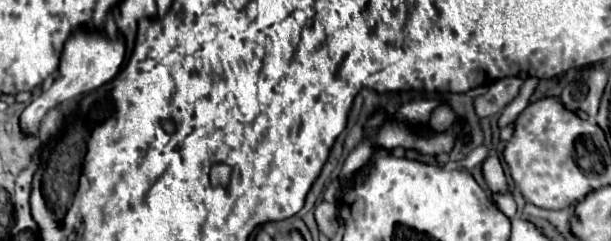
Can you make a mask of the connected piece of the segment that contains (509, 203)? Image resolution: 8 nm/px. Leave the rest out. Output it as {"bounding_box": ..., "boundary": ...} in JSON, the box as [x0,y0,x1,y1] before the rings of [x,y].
{"bounding_box":[494,193,516,217],"boundary":[[[504,193],[504,195],[494,195],[494,201],[496,201],[496,207],[506,215],[506,217],[514,217],[516,213],[516,205],[514,205],[514,197],[510,193]]]}

